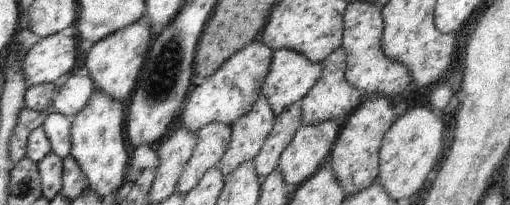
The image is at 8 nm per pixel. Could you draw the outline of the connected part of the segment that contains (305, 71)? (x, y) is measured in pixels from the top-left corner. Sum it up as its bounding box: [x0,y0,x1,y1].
[262,49,323,116]

